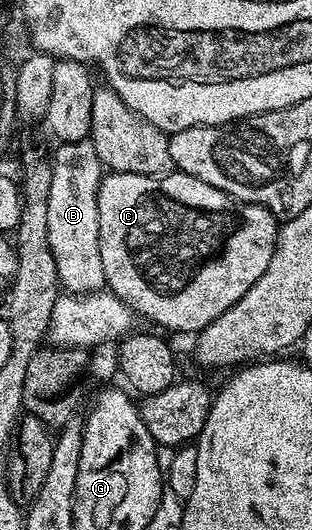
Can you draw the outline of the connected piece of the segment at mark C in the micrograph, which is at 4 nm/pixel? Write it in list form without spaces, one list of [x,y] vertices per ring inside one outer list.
[[[178,171],[169,172],[164,177],[108,172],[97,191],[97,211],[99,212],[101,267],[105,271],[106,288],[120,297],[140,318],[148,317],[153,324],[160,325],[160,327],[155,326],[160,330],[172,329],[175,333],[191,333],[190,335],[198,334],[200,329],[213,323],[213,319],[229,311],[229,307],[233,307],[233,303],[237,303],[241,295],[245,295],[245,291],[249,291],[249,287],[253,287],[253,283],[257,283],[257,279],[265,275],[265,267],[269,267],[269,259],[273,259],[275,238],[279,236],[280,231],[277,219],[265,207],[239,201],[217,187],[209,187],[209,183],[201,183],[201,179],[193,175]]]

